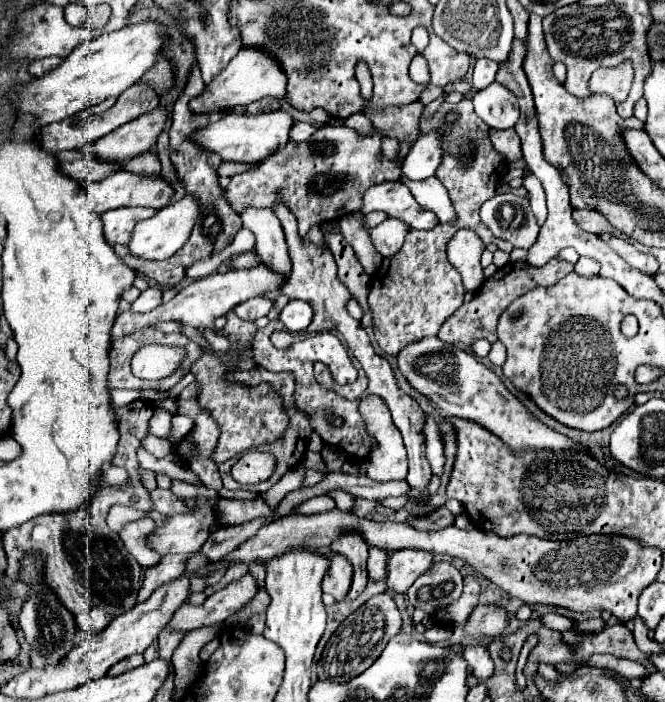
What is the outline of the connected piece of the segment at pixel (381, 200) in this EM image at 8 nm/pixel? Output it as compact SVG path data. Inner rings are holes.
M400 180L396 182L382 182L376 184L374 188L368 188L362 196L362 214L382 210L390 218L398 218L408 228L418 228L418 230L430 230L438 224L438 218L434 212L424 210L414 196L410 194L408 186Z

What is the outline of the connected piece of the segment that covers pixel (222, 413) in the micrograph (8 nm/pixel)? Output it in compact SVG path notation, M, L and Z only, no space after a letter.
M204 352L200 360L192 366L192 374L200 380L200 396L198 402L212 412L214 420L220 424L220 438L214 448L214 462L226 462L244 450L250 450L254 446L260 446L264 442L274 442L278 440L286 426L288 426L288 416L284 414L282 400L276 392L270 392L268 384L260 384L256 388L246 388L244 384L226 384L224 374L232 370L232 364L238 360L236 354L214 354L214 352Z

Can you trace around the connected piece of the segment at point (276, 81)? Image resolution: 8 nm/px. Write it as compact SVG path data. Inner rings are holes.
M242 48L242 52L238 52L238 56L234 56L234 60L230 60L230 64L210 84L206 84L204 92L192 98L188 106L192 108L194 114L214 114L226 108L230 110L242 108L266 96L284 98L284 94L286 94L286 74L280 70L278 62L266 52L260 52L258 48Z

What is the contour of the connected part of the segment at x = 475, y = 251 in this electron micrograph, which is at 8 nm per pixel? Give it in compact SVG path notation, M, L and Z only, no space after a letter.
M458 230L454 238L448 244L448 260L450 264L460 272L464 280L464 288L468 292L474 292L484 278L482 278L482 266L480 266L480 256L486 250L486 244L470 230Z

